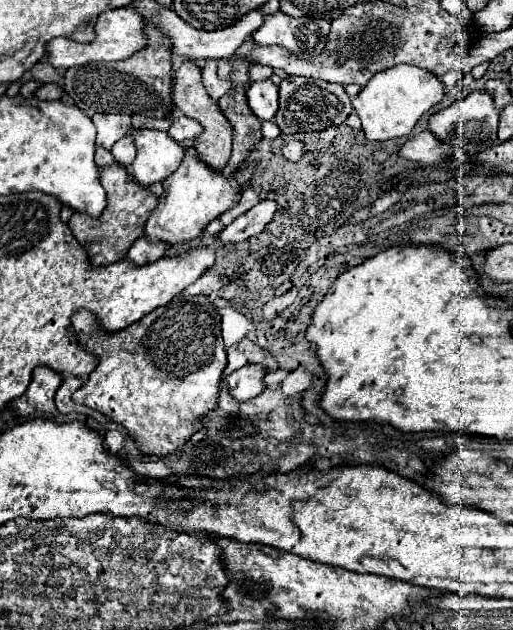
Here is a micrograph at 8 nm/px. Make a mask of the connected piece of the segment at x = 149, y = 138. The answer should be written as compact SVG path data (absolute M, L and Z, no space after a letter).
M131 129L129 135L135 139L137 147L137 157L131 165L131 171L139 185L147 187L157 181L165 181L171 173L177 171L177 165L181 165L185 149L165 131Z

